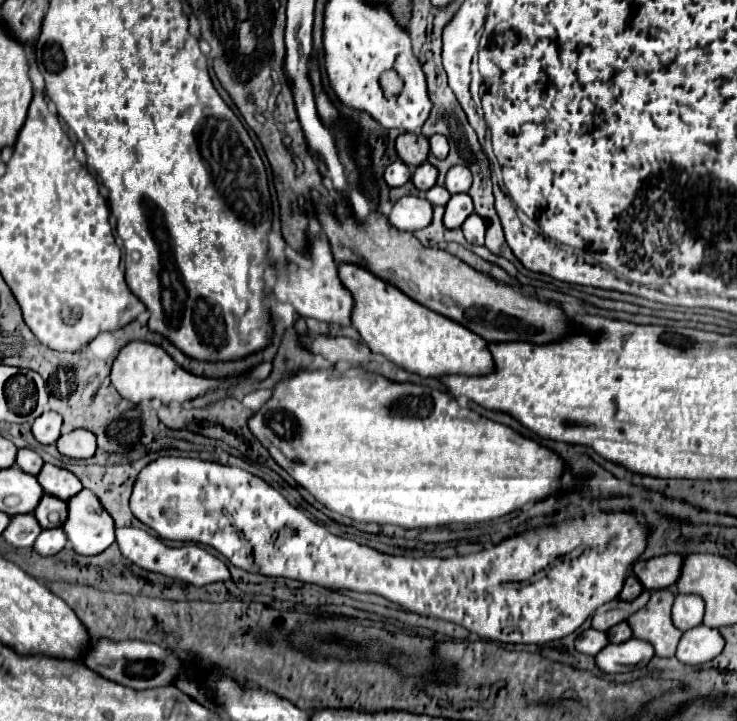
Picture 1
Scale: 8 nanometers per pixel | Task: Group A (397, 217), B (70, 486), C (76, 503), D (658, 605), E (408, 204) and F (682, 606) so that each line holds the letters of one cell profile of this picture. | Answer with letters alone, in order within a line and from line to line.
A E
B
C
D
F

